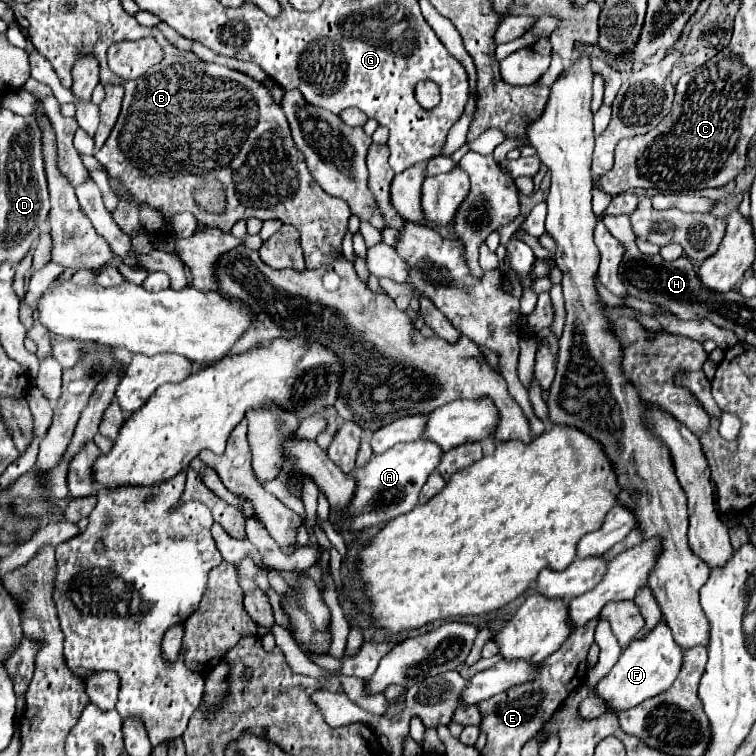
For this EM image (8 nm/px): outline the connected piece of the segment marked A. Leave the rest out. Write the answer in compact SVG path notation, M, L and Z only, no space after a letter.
M418 438L416 442L396 444L388 452L374 454L364 468L354 468L350 476L356 482L356 492L346 506L330 508L328 520L332 522L338 534L342 532L360 532L364 528L388 522L400 514L410 512L418 504L420 488L426 478L434 472L442 458L442 450L434 442Z

